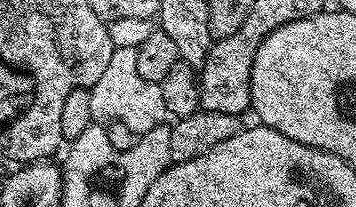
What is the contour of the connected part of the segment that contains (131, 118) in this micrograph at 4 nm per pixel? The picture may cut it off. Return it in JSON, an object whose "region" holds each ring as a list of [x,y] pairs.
{"region":[[[116,48],[104,73],[89,91],[94,121],[124,122],[136,136],[148,133],[168,119],[165,98],[162,97],[159,84],[147,82],[138,73],[135,48]]]}

